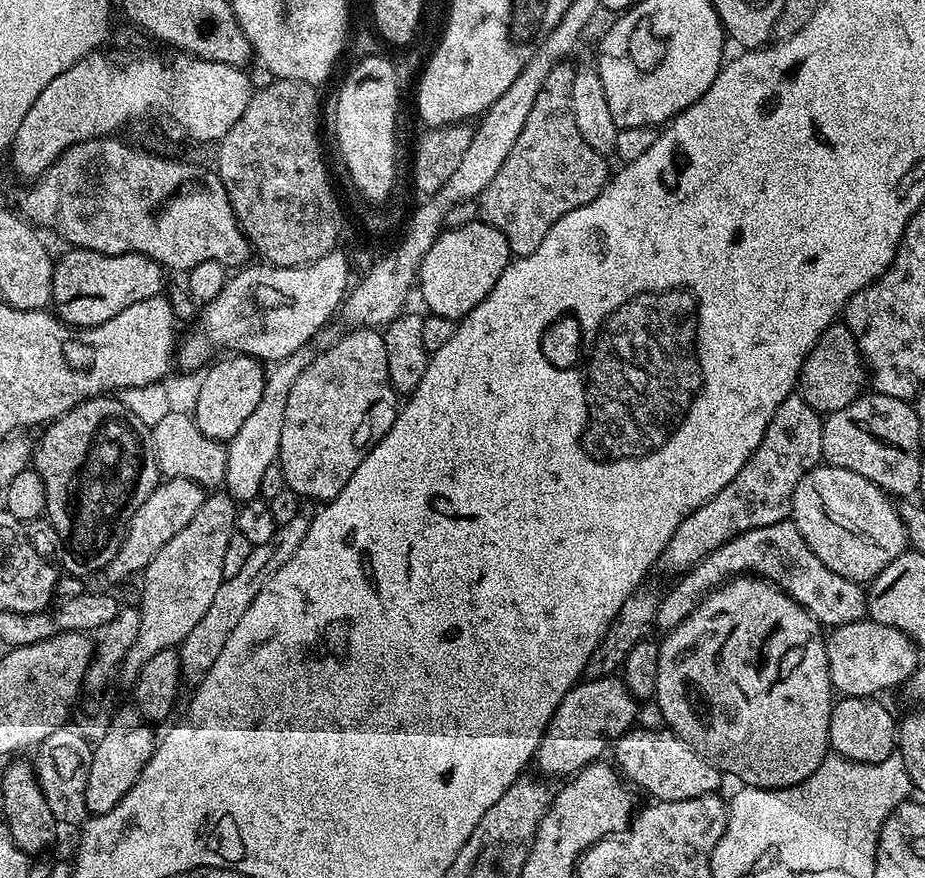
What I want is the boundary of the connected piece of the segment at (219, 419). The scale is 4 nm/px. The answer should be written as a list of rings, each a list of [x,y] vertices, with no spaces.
[[[241,354],[229,356],[232,356],[229,360],[217,359],[203,373],[205,376],[201,378],[200,389],[196,392],[196,412],[194,411],[196,425],[202,430],[202,434],[221,442],[232,440],[234,434],[242,430],[242,422],[246,422],[246,418],[254,414],[254,406],[262,402],[266,375],[265,365],[256,358]]]

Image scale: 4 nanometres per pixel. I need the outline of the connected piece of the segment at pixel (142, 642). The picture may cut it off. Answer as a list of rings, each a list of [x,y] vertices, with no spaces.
[[[216,490],[205,495],[202,506],[198,506],[198,514],[154,554],[154,558],[144,568],[142,579],[144,585],[140,588],[140,602],[138,609],[140,612],[141,625],[138,626],[138,636],[134,639],[134,644],[126,650],[125,658],[119,664],[118,680],[128,686],[135,685],[138,674],[154,654],[162,654],[162,650],[176,648],[198,626],[198,621],[206,614],[210,607],[210,601],[214,599],[214,594],[218,586],[222,586],[224,575],[222,574],[222,558],[226,554],[226,546],[230,543],[233,532],[236,531],[236,513],[238,511],[237,501],[228,495],[227,491]]]

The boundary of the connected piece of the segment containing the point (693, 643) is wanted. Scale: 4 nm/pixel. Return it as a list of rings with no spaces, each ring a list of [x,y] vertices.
[[[741,574],[725,580],[719,588],[713,588],[707,596],[701,600],[691,614],[667,633],[665,640],[659,641],[660,653],[658,654],[658,682],[656,683],[656,694],[654,704],[660,707],[664,715],[663,723],[678,738],[682,738],[702,758],[706,758],[719,768],[721,773],[733,776],[741,780],[741,785],[750,788],[789,788],[800,784],[823,762],[825,756],[829,755],[828,731],[830,730],[830,714],[834,703],[834,689],[830,670],[828,669],[828,645],[822,625],[813,618],[797,600],[791,600],[781,588],[761,580],[758,576]]]

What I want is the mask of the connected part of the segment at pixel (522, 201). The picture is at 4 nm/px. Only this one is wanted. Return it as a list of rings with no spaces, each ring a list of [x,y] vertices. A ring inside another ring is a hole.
[[[568,62],[556,64],[546,74],[546,82],[542,82],[542,90],[538,90],[538,98],[534,98],[534,106],[526,114],[518,142],[502,162],[502,170],[494,174],[494,182],[478,197],[483,223],[494,226],[506,238],[513,257],[534,254],[558,218],[586,206],[586,202],[594,202],[610,179],[604,161],[607,159],[582,138],[582,130],[574,122],[570,90],[576,74],[577,69]]]

